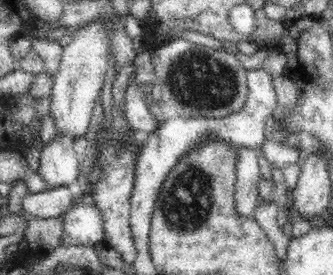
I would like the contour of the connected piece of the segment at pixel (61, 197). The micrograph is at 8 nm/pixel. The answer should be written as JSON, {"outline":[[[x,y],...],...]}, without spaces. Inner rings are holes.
{"outline":[[[67,186],[51,187],[36,194],[27,193],[23,198],[22,211],[40,219],[57,218],[70,210],[75,197]]]}

